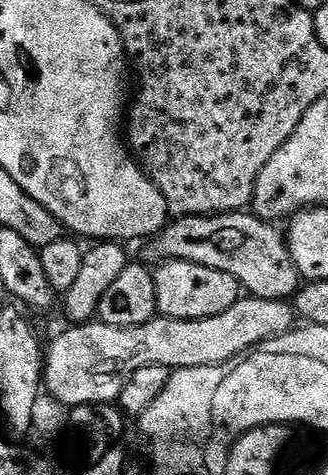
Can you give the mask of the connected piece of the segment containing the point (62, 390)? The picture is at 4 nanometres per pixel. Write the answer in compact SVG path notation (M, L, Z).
M243 297L232 309L224 309L224 313L216 313L216 317L203 319L168 319L155 317L144 325L135 327L113 327L97 321L81 325L67 326L63 335L54 339L54 344L44 351L44 387L50 395L66 404L70 409L82 407L85 403L111 403L120 397L124 385L128 385L128 377L136 373L136 369L144 369L144 365L160 365L171 369L183 367L211 367L214 363L226 363L238 355L244 355L256 349L261 343L275 339L277 335L286 335L295 330L296 316L289 302L280 299L255 299Z

